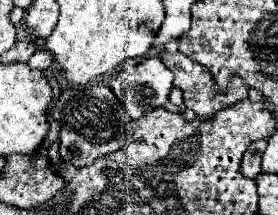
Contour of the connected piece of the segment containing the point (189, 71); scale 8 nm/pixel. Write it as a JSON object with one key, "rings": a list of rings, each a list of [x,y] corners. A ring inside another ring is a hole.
{"rings":[[[161,52],[159,56],[161,56],[161,60],[165,62],[165,66],[175,74],[173,86],[177,86],[177,88],[183,90],[185,106],[189,106],[189,108],[197,114],[197,118],[199,118],[201,122],[213,120],[213,116],[215,116],[217,112],[221,112],[221,110],[225,110],[225,108],[241,102],[243,98],[247,98],[247,94],[245,94],[247,86],[243,86],[243,82],[239,82],[239,78],[235,78],[235,86],[231,86],[231,90],[227,90],[227,94],[219,94],[219,92],[215,90],[215,82],[213,82],[213,78],[211,78],[211,72],[209,72],[203,64],[191,62],[191,58],[183,56],[183,54],[173,54],[173,56],[171,56],[171,54]]]}

